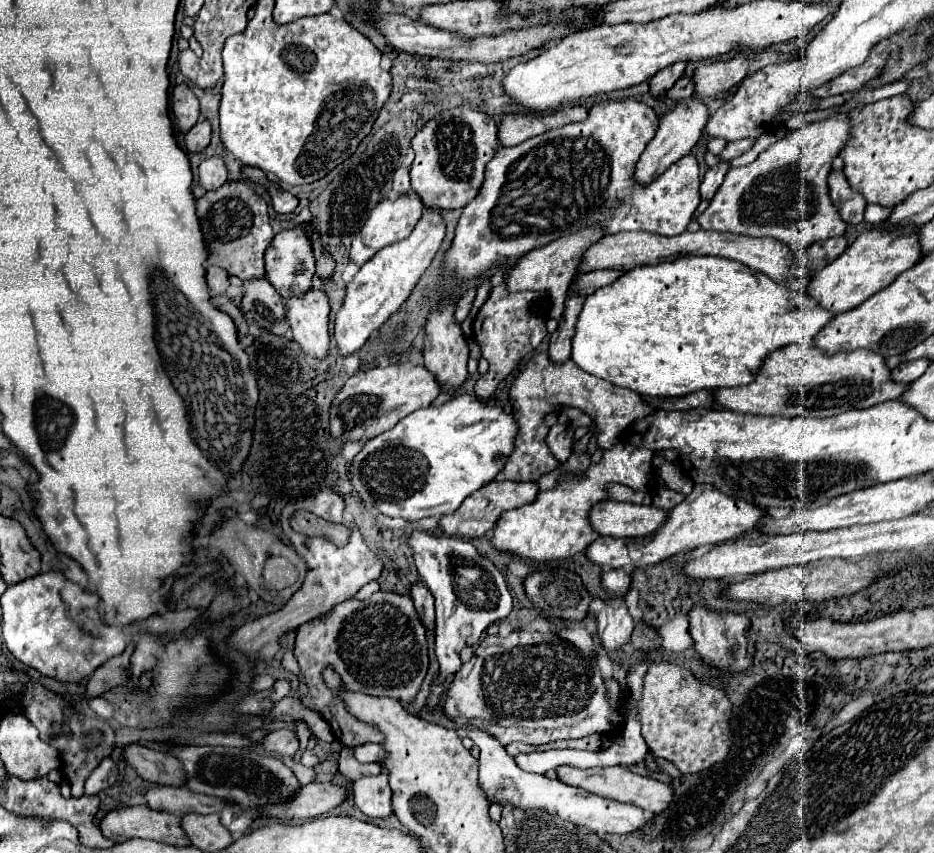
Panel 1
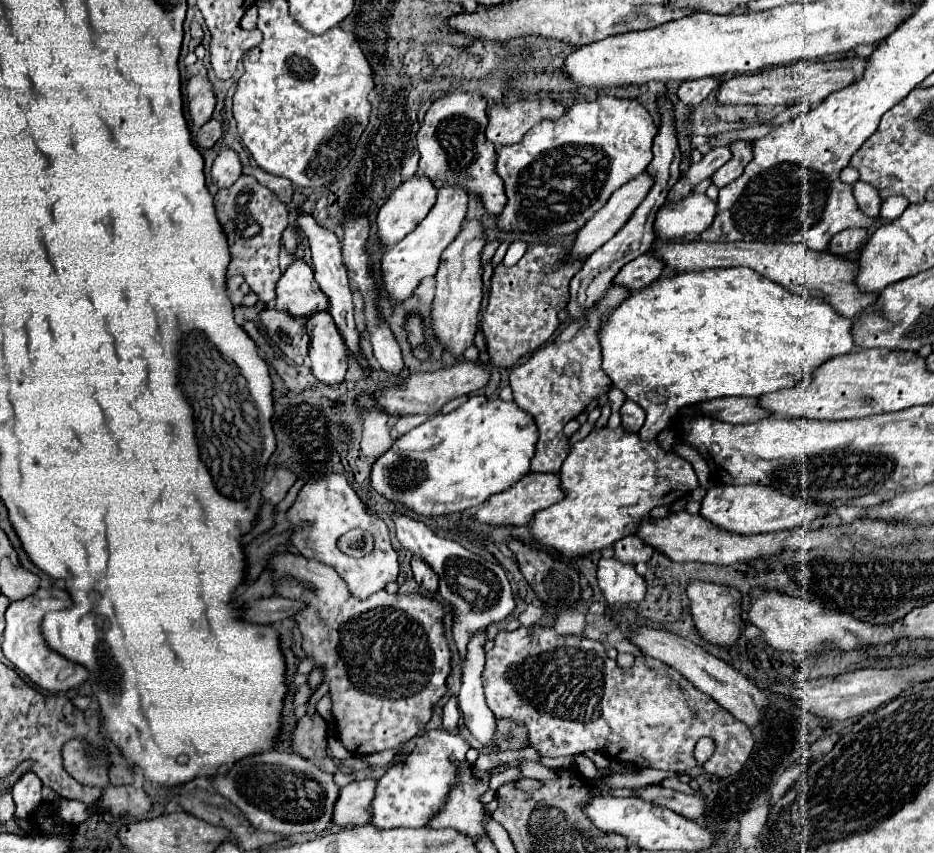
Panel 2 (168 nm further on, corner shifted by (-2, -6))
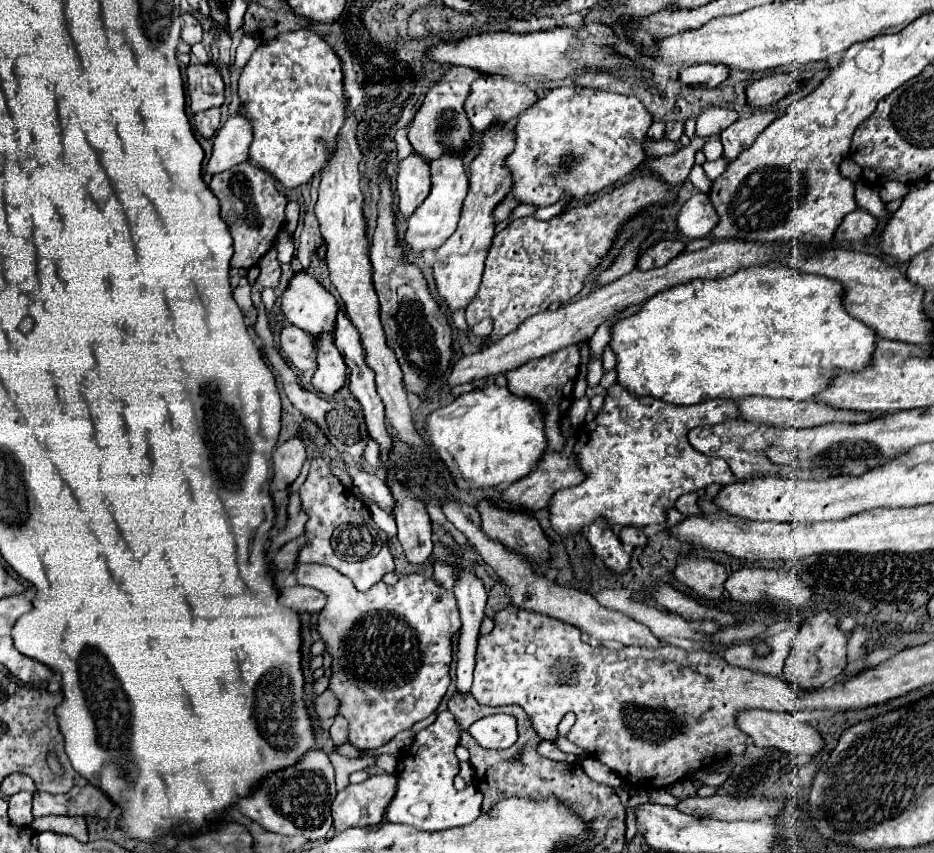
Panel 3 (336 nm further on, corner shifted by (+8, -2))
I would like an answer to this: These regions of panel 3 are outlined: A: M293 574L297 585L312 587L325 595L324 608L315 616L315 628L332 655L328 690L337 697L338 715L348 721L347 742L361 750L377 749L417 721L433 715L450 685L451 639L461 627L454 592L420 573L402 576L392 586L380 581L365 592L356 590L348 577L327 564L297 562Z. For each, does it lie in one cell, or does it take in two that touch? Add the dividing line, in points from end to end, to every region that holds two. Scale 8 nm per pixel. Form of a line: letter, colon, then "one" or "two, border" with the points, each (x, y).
A: one

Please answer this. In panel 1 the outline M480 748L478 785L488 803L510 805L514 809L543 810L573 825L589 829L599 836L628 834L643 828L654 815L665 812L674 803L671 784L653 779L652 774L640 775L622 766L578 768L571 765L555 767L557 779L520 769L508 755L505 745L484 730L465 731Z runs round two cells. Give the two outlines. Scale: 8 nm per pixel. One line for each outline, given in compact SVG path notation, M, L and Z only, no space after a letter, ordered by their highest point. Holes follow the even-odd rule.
M467 730L465 734L480 748L478 785L489 804L507 804L524 811L543 810L564 821L572 822L573 825L589 829L599 836L636 832L654 819L653 813L639 806L603 799L580 787L566 785L558 779L550 779L546 775L520 769L515 760L508 755L505 745L484 730Z
M559 765L555 767L555 771L556 775L558 775L557 779L562 781L562 783L566 783L566 785L580 787L580 789L598 795L598 797L603 797L603 799L639 806L641 809L648 810L648 812L654 815L665 812L674 803L671 784L653 779L652 774L648 774L647 776L640 775L627 767L597 766L582 769L571 765Z

